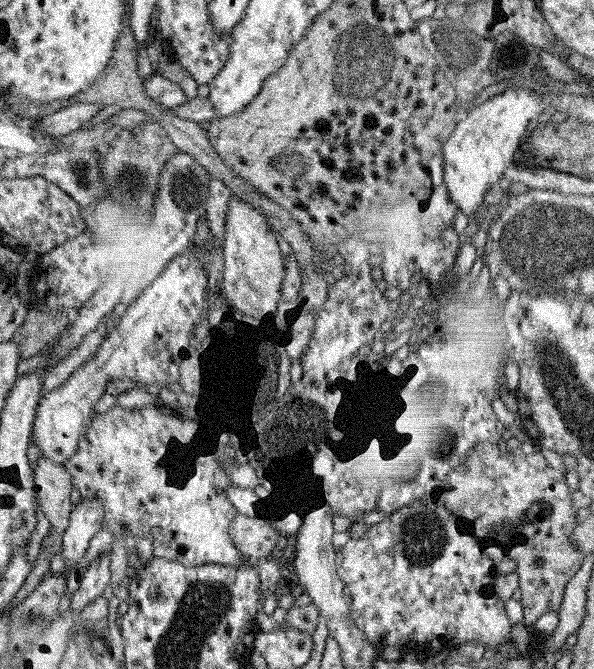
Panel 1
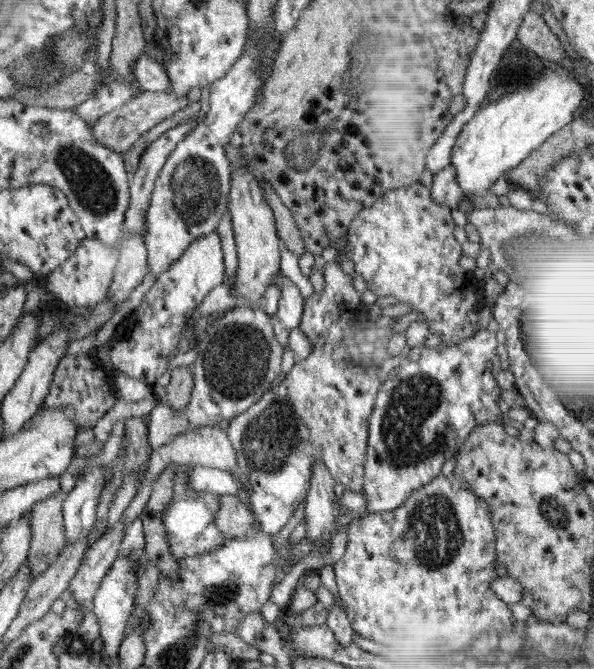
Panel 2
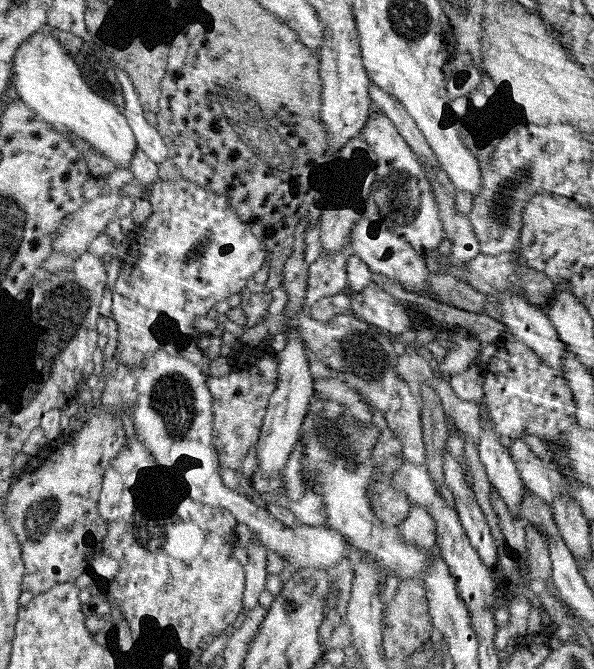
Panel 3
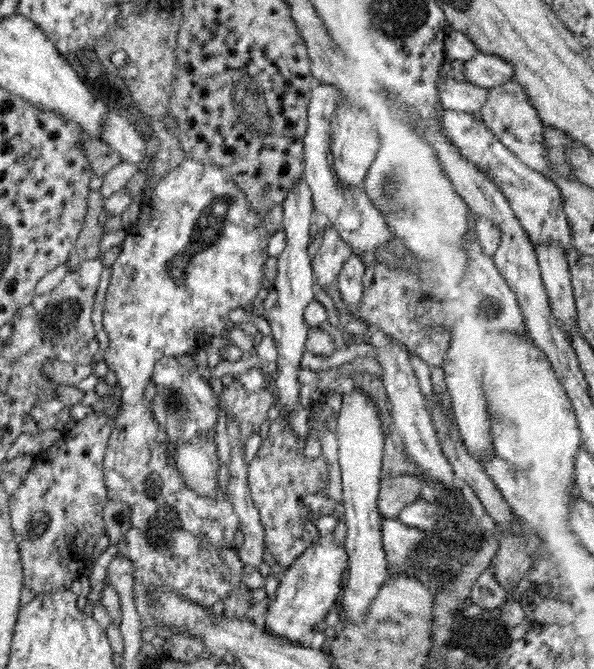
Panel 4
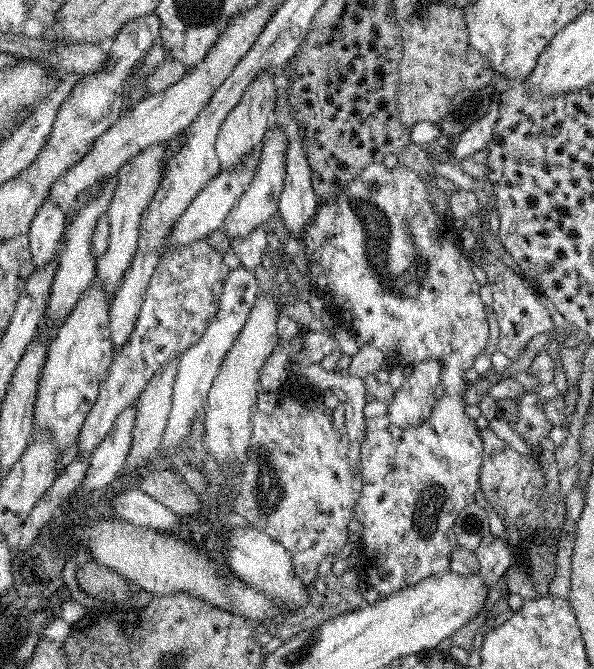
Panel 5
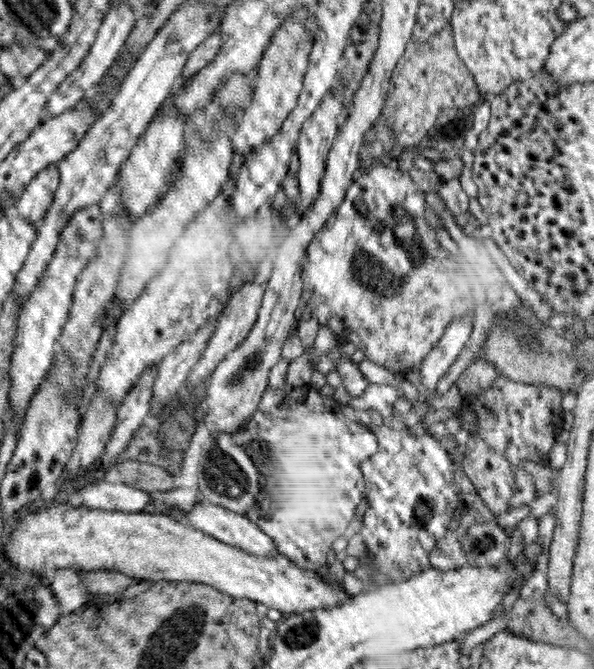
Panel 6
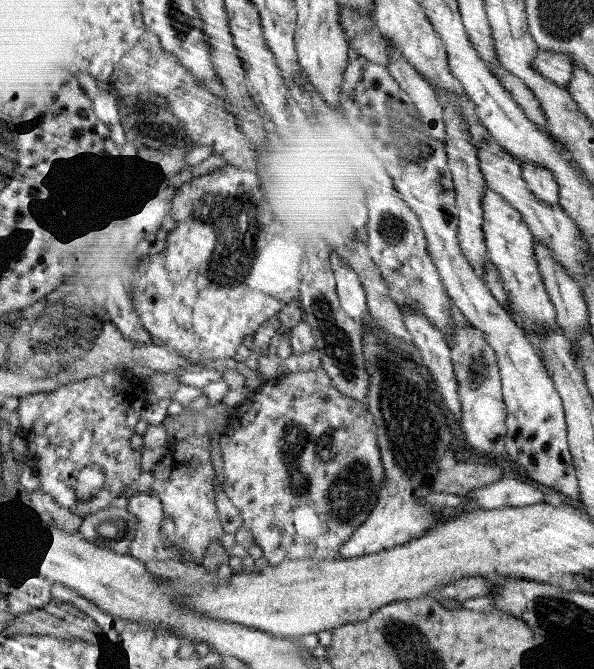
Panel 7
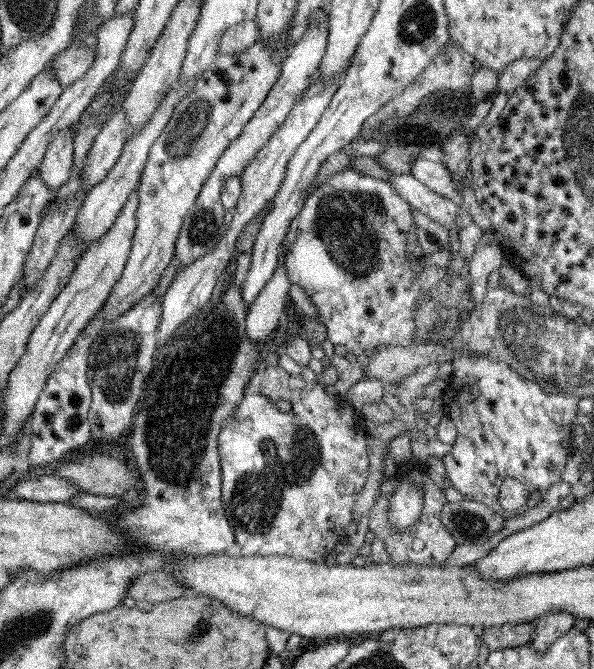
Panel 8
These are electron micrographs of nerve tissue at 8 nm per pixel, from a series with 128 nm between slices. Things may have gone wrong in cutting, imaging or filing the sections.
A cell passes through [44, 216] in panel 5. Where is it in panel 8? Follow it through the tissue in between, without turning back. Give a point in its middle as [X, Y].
[56, 170]

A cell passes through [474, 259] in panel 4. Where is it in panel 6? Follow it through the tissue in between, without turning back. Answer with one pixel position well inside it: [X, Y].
[144, 178]

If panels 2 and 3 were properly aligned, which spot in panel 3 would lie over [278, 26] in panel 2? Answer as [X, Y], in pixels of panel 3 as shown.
[325, 42]

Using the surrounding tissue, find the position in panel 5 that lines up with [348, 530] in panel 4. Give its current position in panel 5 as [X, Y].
[243, 537]

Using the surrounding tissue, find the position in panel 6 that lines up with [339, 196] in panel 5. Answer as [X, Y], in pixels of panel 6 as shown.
[346, 199]

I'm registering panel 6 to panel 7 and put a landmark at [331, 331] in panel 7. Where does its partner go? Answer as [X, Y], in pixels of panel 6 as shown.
[264, 346]

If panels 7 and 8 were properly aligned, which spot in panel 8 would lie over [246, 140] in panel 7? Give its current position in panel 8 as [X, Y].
[347, 140]

